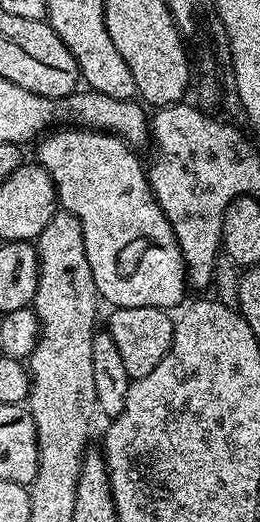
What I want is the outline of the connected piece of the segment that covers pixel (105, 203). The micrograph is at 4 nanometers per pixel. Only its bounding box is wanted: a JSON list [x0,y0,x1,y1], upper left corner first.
[37,129,189,311]

